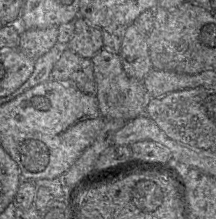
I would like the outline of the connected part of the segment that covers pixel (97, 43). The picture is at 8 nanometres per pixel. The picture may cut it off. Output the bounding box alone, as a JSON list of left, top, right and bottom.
[67,16,104,59]

